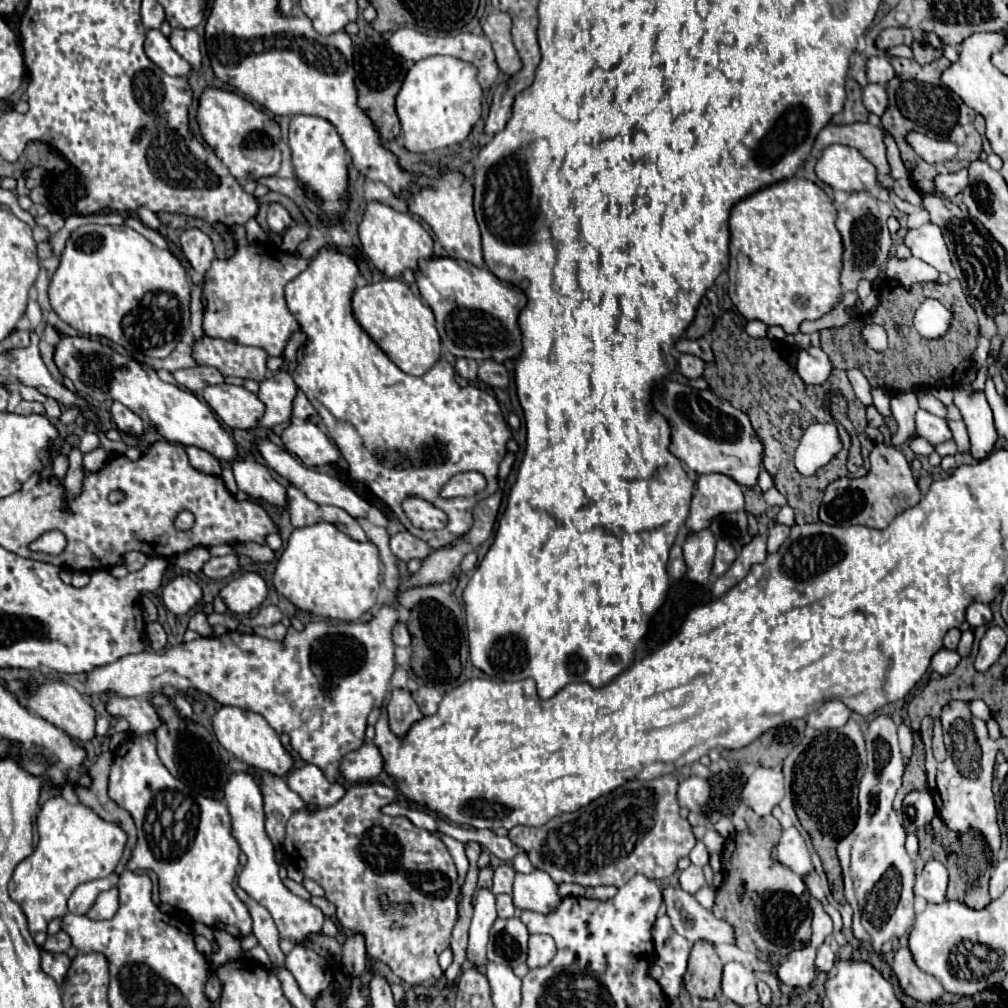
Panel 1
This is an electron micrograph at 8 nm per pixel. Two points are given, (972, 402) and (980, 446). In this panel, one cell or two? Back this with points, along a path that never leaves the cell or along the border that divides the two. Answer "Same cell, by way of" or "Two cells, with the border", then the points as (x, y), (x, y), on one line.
Same cell, by way of (977, 424)

